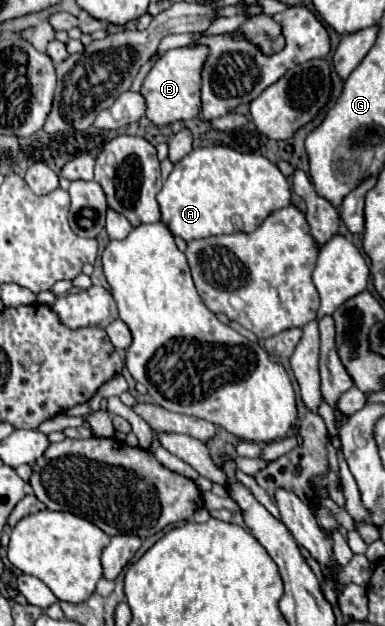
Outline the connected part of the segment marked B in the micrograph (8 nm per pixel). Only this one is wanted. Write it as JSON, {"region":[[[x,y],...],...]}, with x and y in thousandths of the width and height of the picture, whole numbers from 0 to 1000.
{"region":[[[530,70],[447,77],[405,99],[405,105],[390,112],[364,144],[379,157],[379,185],[400,198],[426,201],[426,198],[447,198],[462,192],[499,192],[519,182],[525,109],[540,93],[540,83],[545,83],[540,73]]]}

